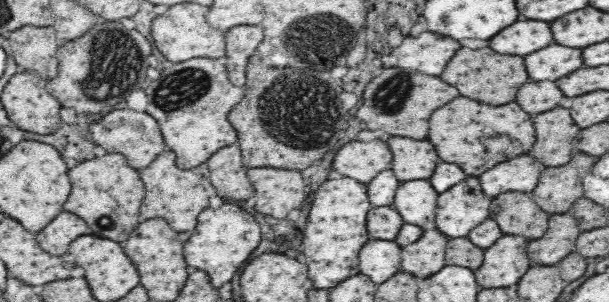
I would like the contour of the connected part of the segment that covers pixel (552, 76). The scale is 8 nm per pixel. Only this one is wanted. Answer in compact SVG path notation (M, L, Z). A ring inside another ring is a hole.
M549 45L543 51L535 51L525 57L527 73L533 81L557 81L583 67L581 51L573 47Z

